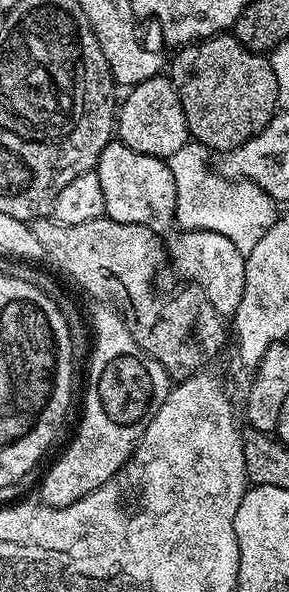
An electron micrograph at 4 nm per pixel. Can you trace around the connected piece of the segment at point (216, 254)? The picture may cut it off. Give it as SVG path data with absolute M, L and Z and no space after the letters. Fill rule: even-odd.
M176 230L169 233L165 237L165 253L169 267L173 268L177 276L182 278L181 281L191 282L199 286L199 288L206 294L211 306L219 316L225 320L231 319L234 313L238 310L238 305L242 300L242 293L245 289L245 262L247 257L238 250L233 242L218 234L218 232L204 231L204 230ZM182 244L190 246L190 254L178 254L176 246Z

